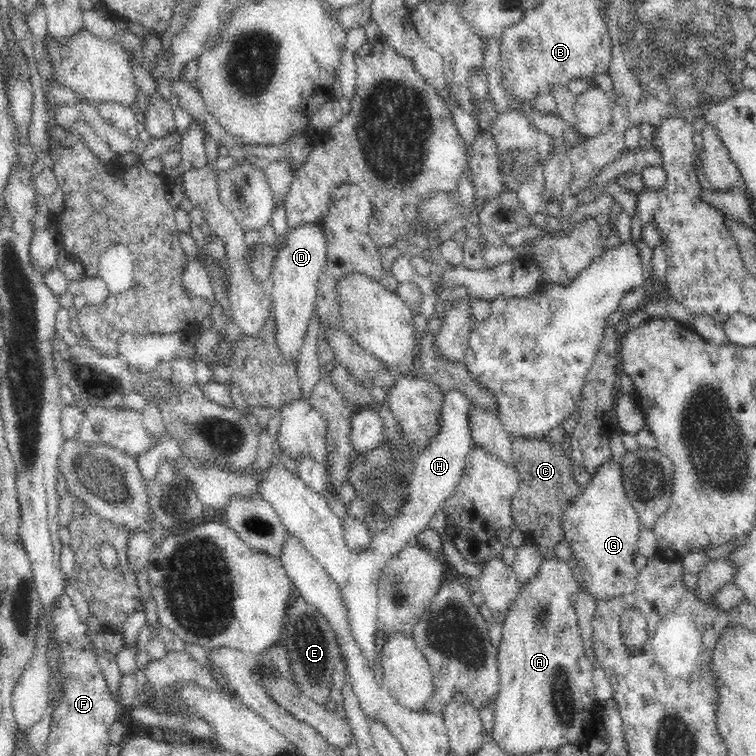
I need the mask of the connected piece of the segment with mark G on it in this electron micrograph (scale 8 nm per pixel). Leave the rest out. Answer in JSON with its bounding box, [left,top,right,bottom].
[561,458,642,600]

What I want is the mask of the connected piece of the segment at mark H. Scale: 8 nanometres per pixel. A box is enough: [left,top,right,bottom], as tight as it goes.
[259,388,476,669]

